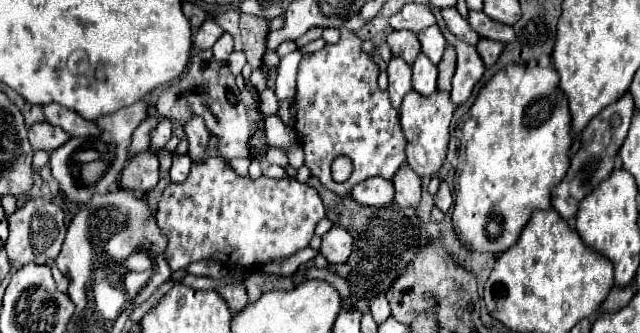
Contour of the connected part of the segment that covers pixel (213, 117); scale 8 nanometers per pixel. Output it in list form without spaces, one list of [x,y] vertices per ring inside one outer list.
[[[203,50],[193,56],[185,76],[181,76],[177,82],[173,82],[157,100],[157,110],[169,120],[177,120],[183,124],[191,114],[197,114],[205,120],[205,126],[211,134],[215,134],[221,140],[219,152],[227,160],[231,158],[251,158],[251,146],[249,146],[249,120],[247,110],[239,98],[239,90],[235,86],[235,76],[229,72],[225,62],[217,62],[211,54],[211,50]]]

